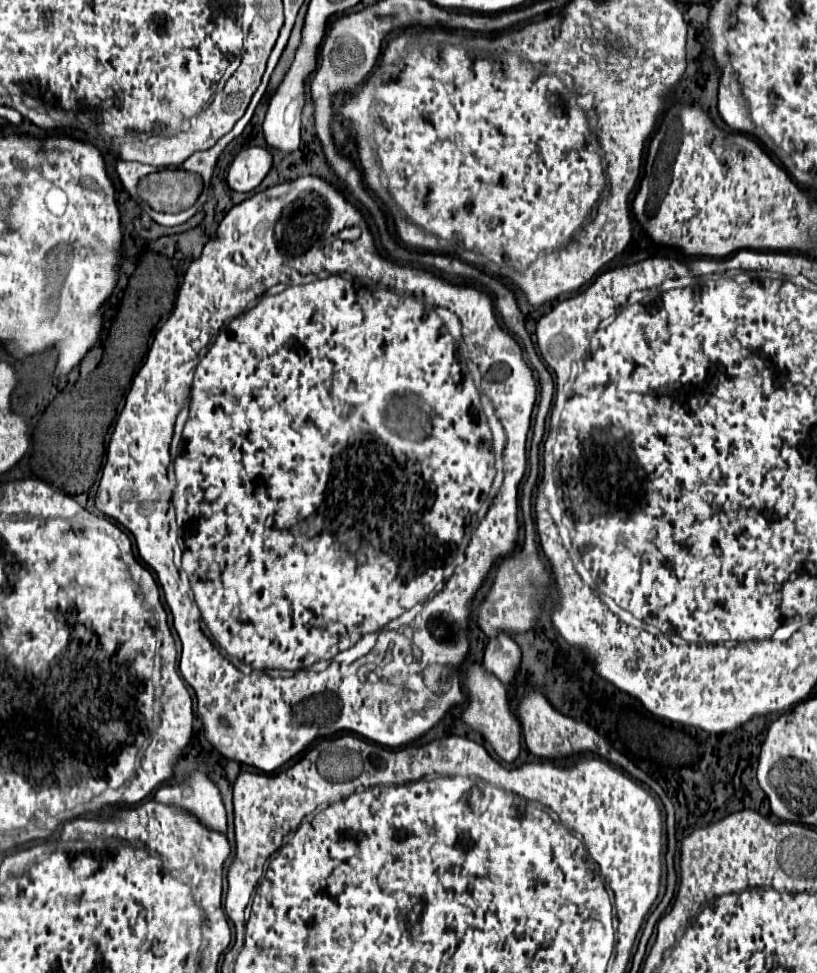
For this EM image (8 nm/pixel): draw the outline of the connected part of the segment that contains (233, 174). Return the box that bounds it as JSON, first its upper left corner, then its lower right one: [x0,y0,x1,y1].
[227,147,273,193]

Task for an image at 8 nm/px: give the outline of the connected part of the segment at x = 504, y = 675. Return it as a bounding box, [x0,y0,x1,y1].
[483,633,521,685]

